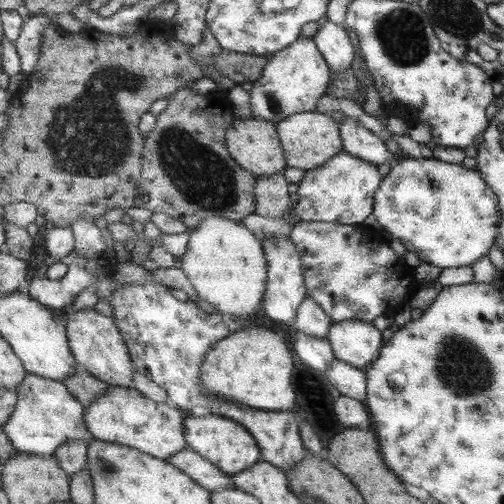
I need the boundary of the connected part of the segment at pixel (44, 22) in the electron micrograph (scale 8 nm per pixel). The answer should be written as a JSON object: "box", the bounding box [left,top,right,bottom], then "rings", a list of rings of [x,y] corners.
{"box":[16,15,52,76],"rings":[[[29,15],[25,20],[25,26],[22,29],[22,34],[17,40],[16,48],[21,56],[22,72],[29,76],[35,70],[35,66],[39,64],[42,54],[41,42],[44,31],[52,24],[52,18],[39,15]]]}

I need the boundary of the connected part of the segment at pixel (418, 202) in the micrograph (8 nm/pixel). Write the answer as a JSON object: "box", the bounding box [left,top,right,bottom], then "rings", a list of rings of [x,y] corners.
{"box":[373,158,503,269],"rings":[[[410,158],[395,163],[377,190],[373,215],[388,237],[397,238],[422,261],[441,269],[471,267],[483,256],[489,256],[489,250],[496,245],[503,220],[499,197],[478,170],[434,158]]]}

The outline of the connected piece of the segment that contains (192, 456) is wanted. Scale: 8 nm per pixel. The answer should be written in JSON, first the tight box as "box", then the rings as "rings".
{"box":[167,446,236,494],"rings":[[[187,446],[185,450],[177,452],[175,456],[167,458],[167,460],[183,472],[188,473],[190,477],[193,477],[193,480],[197,481],[197,484],[209,489],[212,494],[219,489],[236,488],[232,475],[223,472],[212,461],[201,456],[201,453],[195,452],[191,446]]]}

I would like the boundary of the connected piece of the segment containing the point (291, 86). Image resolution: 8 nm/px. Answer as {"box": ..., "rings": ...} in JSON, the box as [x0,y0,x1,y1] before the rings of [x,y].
{"box":[250,37,332,124],"rings":[[[301,37],[292,46],[272,56],[267,69],[250,91],[252,118],[279,124],[292,114],[316,111],[321,98],[327,95],[332,80],[331,66],[326,62],[313,39]]]}

